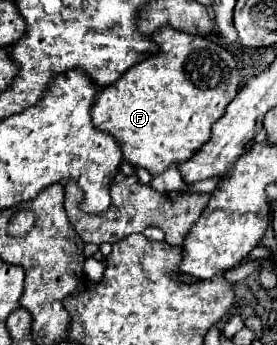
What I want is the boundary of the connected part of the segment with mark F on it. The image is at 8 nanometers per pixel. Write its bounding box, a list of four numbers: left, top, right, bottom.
[92,26,240,176]

